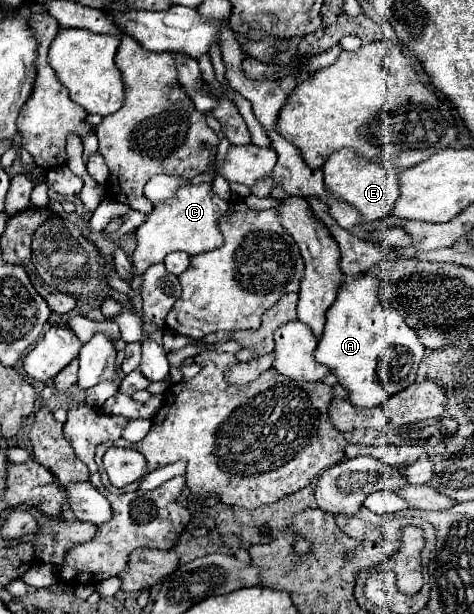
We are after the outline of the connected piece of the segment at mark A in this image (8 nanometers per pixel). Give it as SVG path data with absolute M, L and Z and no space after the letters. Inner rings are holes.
M367 273L341 283L337 297L327 311L325 331L315 349L315 359L339 377L339 383L349 391L349 401L359 409L383 405L393 393L409 387L415 381L419 361L425 355L425 345L419 343L417 333L407 327L397 309L381 303L379 287L381 281ZM343 313L351 315L343 317ZM393 349L395 359L383 359Z

